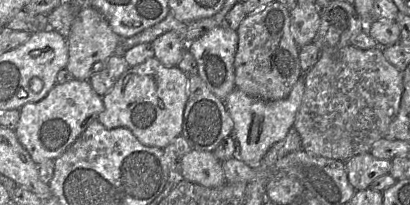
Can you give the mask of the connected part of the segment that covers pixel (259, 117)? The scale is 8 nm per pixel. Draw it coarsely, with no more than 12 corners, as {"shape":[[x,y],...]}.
{"shape":[[303,77],[282,100],[224,100],[238,158],[253,168],[293,127]]}

